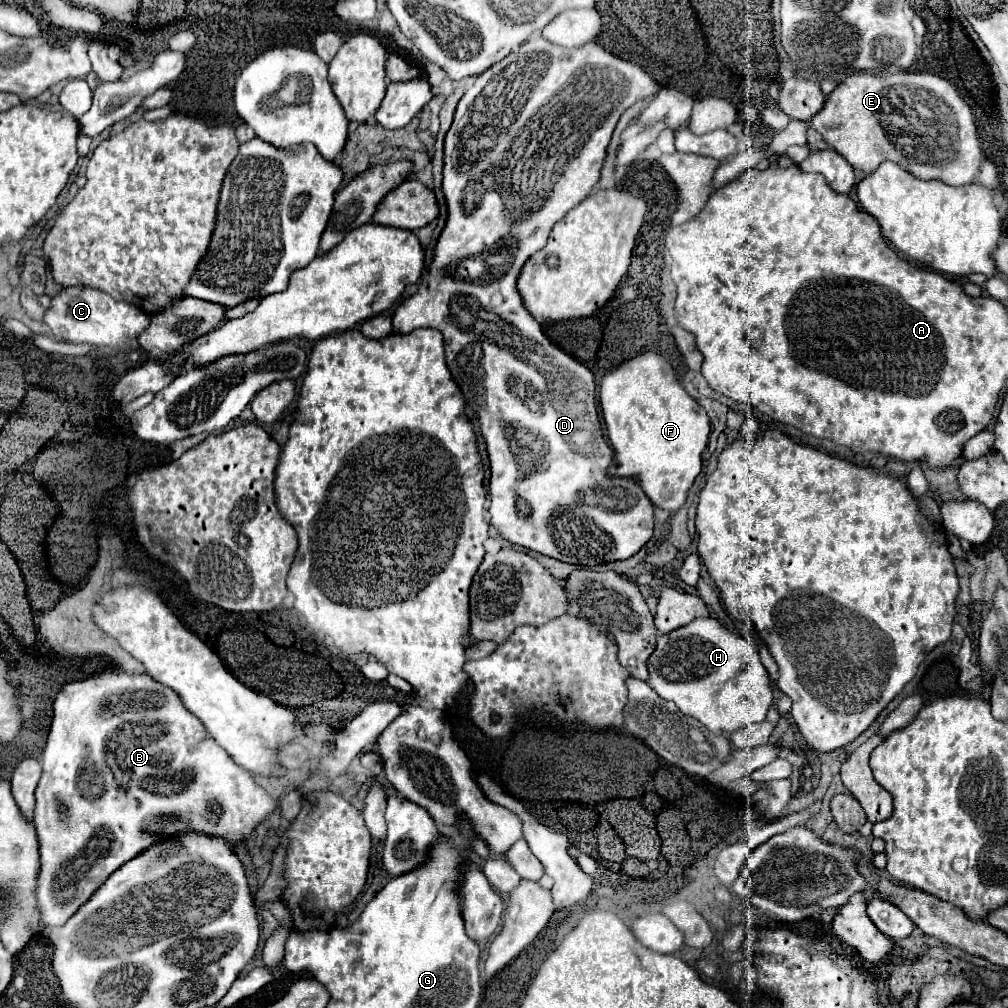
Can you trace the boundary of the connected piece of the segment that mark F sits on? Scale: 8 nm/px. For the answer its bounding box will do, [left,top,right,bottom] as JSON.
[598,350,710,512]

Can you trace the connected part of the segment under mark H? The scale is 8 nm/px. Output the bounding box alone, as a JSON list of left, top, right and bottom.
[648,618,772,736]

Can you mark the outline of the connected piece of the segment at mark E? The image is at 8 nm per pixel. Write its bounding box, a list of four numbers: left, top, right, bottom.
[808,72,984,186]

